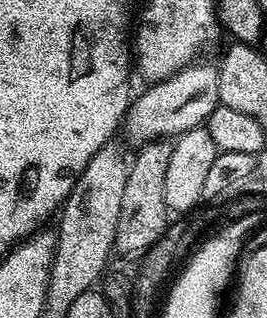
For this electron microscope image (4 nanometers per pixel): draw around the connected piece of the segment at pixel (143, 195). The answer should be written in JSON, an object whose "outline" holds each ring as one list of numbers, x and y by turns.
{"outline":[[170,138,154,139,142,144,136,150,139,152,135,160,130,160,125,177,125,194,121,197,121,213,117,213,117,233,113,248,120,260,138,260,167,231,169,212,165,201,165,172,174,148]]}

